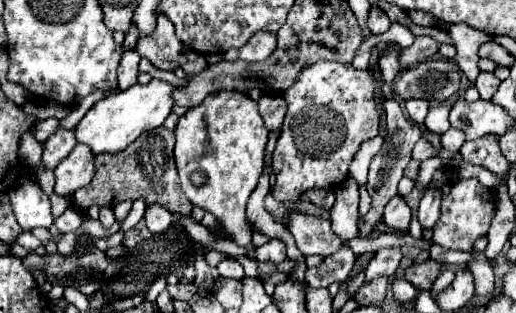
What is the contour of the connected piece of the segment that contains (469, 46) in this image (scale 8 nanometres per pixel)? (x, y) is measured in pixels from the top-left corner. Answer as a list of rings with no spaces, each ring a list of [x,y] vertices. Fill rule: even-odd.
[[[451,24],[447,28],[455,48],[457,48],[457,54],[455,54],[455,64],[459,66],[459,70],[473,82],[479,74],[479,68],[477,68],[477,62],[479,62],[479,46],[483,42],[489,42],[491,40],[491,34],[483,32],[483,30],[477,30],[469,24]]]

